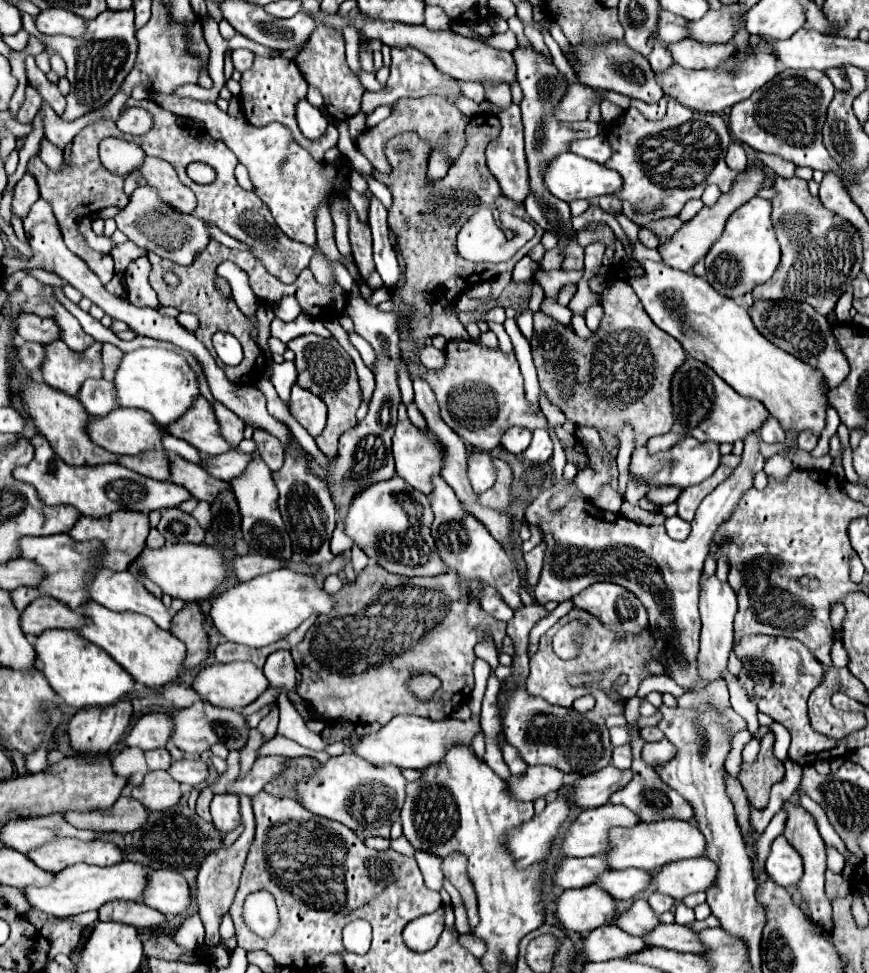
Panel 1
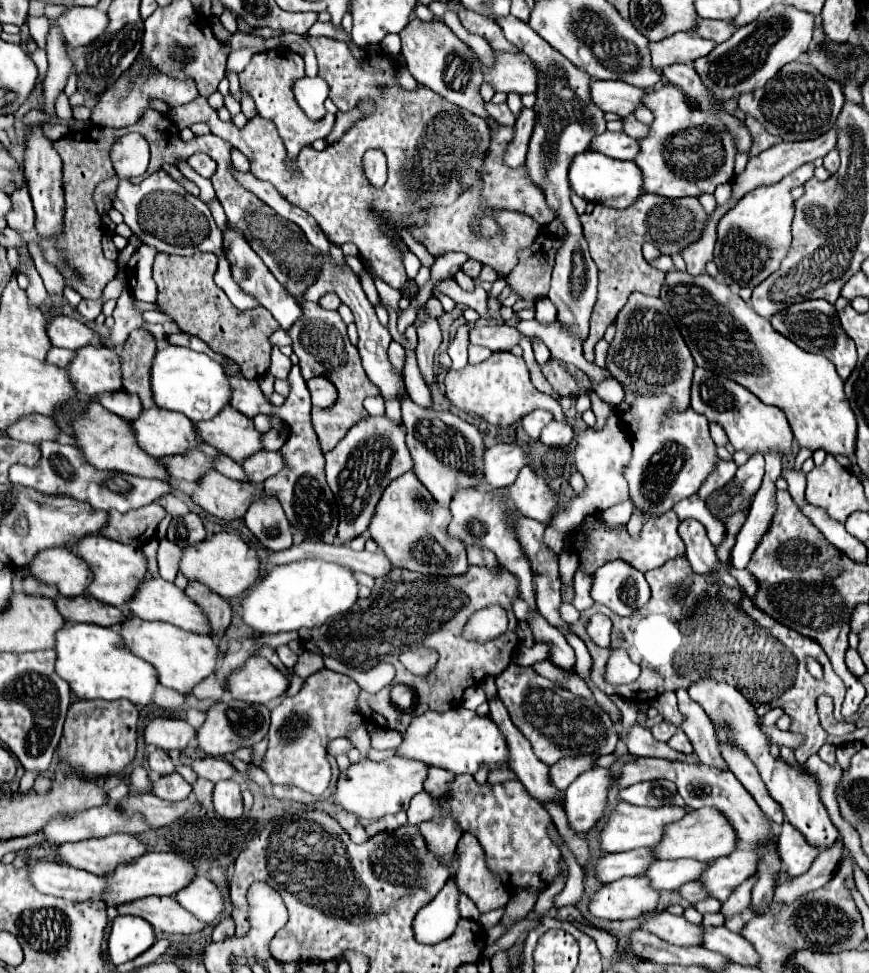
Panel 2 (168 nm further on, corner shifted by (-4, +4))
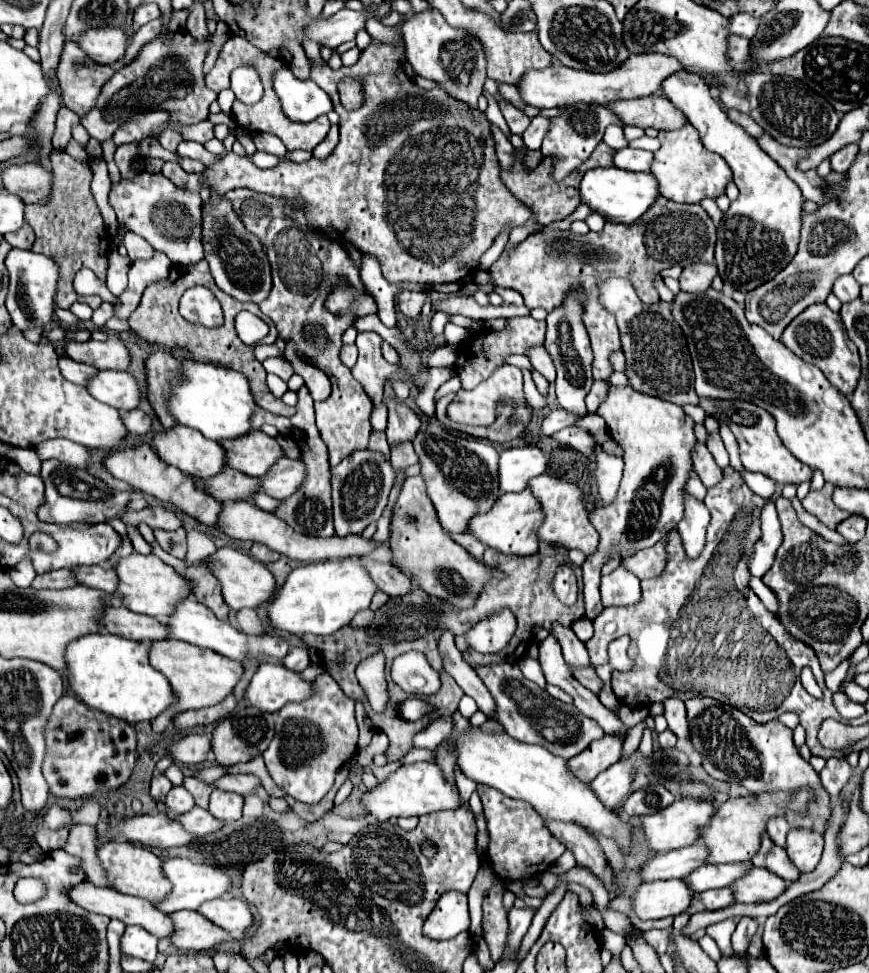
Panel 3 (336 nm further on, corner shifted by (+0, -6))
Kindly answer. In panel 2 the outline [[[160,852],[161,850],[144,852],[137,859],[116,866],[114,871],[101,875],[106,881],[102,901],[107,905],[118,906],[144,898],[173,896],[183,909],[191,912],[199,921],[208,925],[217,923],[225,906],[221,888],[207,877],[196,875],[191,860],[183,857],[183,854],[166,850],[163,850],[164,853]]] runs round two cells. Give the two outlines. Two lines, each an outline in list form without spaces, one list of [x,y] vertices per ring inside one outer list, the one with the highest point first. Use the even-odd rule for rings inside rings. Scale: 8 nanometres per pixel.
[[[161,850],[144,852],[137,859],[116,866],[114,871],[101,875],[106,881],[102,901],[107,905],[118,906],[144,898],[174,896],[177,891],[188,886],[196,876],[191,860],[183,857],[181,853],[166,850],[163,850],[164,853],[160,852]]]
[[[202,875],[192,878],[188,886],[177,891],[173,899],[183,909],[196,916],[196,919],[208,925],[213,922],[217,923],[225,906],[221,888]]]

